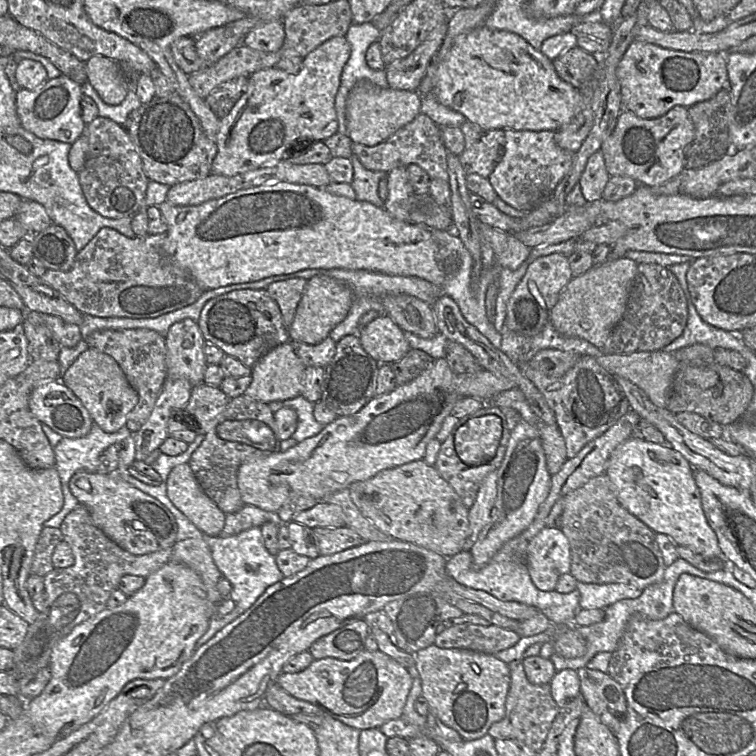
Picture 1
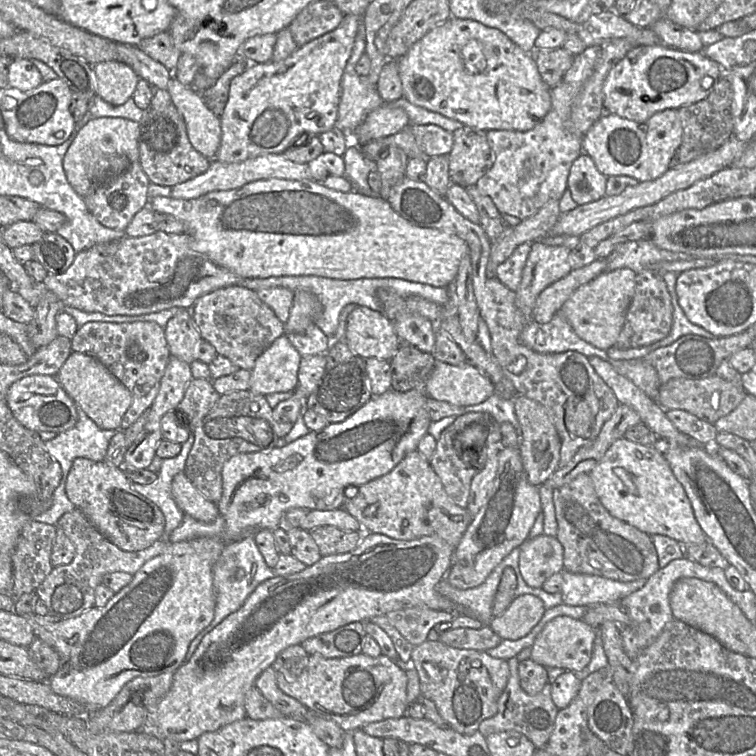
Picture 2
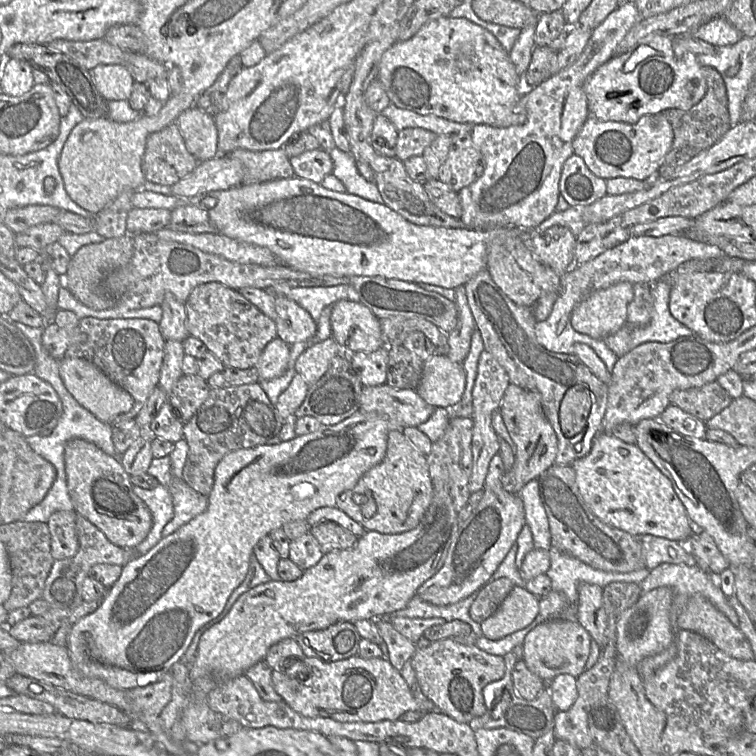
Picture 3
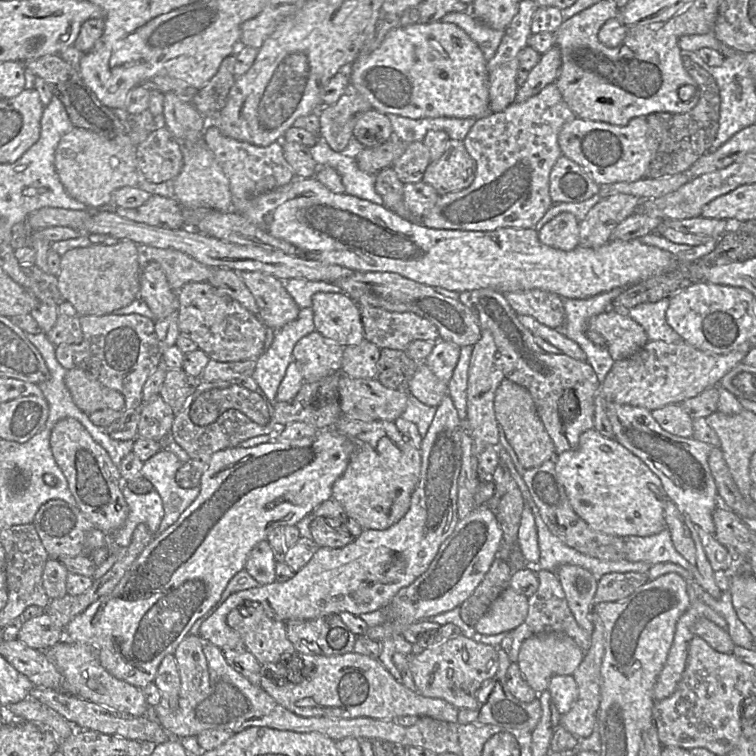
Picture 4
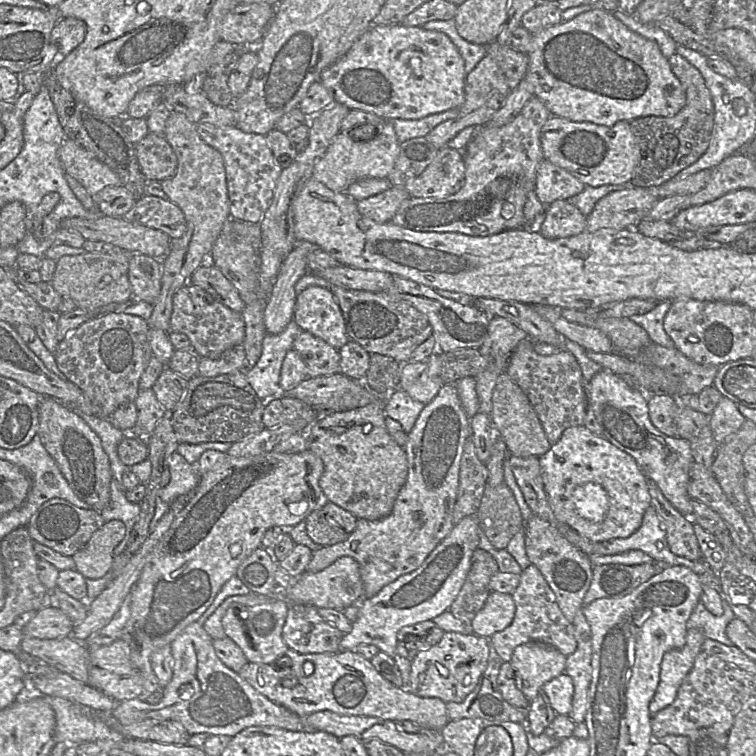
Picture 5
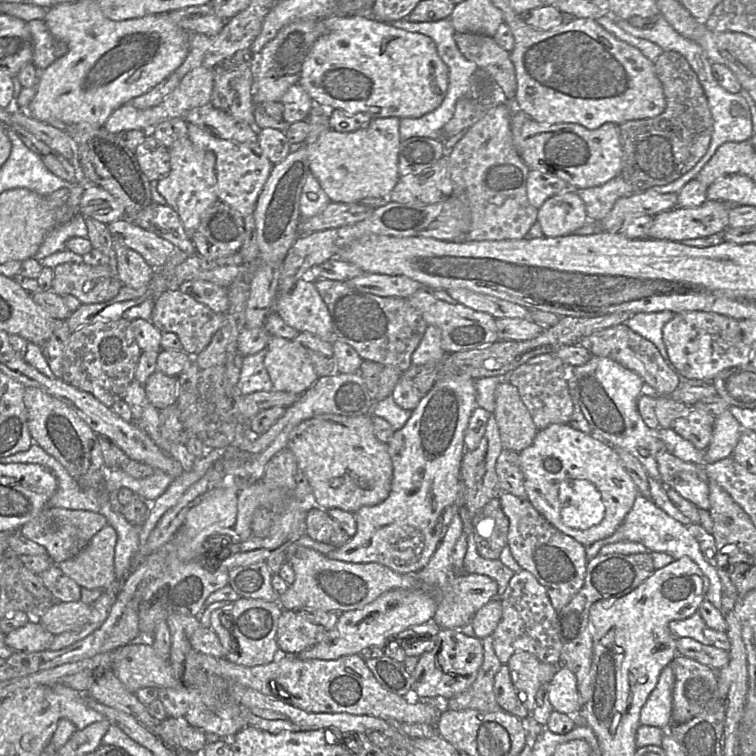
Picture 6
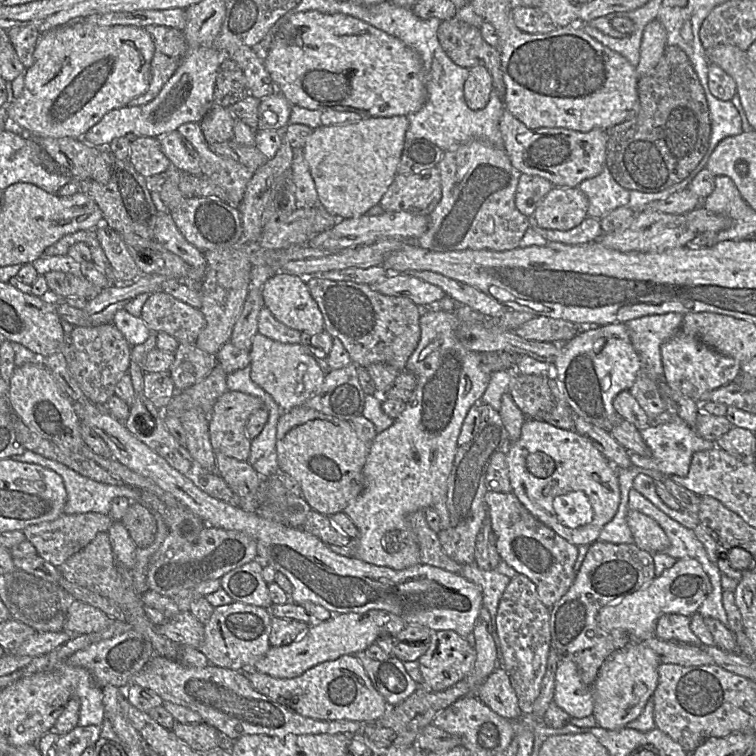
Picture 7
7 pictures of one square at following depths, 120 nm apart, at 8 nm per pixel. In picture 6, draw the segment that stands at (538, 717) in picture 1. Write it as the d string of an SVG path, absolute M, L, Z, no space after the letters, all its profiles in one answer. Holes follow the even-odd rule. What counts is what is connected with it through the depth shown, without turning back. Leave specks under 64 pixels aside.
M492 636L483 639L483 662L472 685L459 695L444 701L443 709L478 710L494 713L502 711L496 701L493 683L494 677L502 664L494 653Z

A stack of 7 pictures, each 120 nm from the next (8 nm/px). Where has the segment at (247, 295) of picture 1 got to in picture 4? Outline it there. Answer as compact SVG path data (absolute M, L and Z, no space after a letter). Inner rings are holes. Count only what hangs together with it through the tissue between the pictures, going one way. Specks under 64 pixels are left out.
M190 282L177 293L177 324L180 333L190 338L198 349L218 362L256 360L264 351L266 326L239 302L208 282Z

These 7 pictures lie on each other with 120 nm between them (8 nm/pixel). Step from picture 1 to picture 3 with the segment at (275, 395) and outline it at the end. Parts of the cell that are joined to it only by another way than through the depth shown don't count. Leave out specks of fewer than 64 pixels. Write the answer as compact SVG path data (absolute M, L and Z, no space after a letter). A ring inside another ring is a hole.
M278 337L264 348L256 364L259 380L271 380L285 373L290 358L290 345Z

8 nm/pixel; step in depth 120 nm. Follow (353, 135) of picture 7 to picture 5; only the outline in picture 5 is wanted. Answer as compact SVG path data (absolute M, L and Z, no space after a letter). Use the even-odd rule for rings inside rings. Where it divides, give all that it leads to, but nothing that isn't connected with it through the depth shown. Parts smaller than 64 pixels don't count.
M385 120L377 129L377 135L367 141L357 141L348 134L339 132L325 154L315 163L313 178L332 191L343 193L359 179L388 177L399 155L400 142L391 120Z

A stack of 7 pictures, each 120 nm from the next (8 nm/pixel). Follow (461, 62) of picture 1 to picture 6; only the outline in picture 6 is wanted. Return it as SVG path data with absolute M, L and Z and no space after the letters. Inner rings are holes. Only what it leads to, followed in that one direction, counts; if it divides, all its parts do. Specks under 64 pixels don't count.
M333 15L322 21L325 33L312 45L297 83L309 94L315 106L342 109L349 114L368 113L373 118L416 118L440 106L448 89L449 69L429 36L397 28L367 15Z

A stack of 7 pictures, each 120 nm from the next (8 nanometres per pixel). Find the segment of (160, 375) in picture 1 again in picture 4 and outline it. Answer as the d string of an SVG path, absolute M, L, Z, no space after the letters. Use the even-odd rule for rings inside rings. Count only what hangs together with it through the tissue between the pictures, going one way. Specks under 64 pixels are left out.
M139 314L81 316L83 340L79 344L56 346L55 355L66 370L79 368L93 375L102 385L120 392L125 399L121 410L103 409L89 414L96 426L107 428L128 410L139 410L144 403L142 389L151 373L162 364L154 320Z

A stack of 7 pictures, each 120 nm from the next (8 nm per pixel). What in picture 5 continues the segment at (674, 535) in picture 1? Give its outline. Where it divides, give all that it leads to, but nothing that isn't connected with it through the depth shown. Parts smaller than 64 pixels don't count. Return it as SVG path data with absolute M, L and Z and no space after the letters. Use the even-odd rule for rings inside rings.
M573 426L567 428L560 439L551 445L550 449L539 457L541 474L545 491L548 495L553 512L558 520L568 524L582 536L593 542L607 542L616 538L626 538L633 534L642 524L645 511L651 506L651 497L648 491L647 477L640 469L635 459L628 453L622 451L604 436L596 436L588 428L583 426Z

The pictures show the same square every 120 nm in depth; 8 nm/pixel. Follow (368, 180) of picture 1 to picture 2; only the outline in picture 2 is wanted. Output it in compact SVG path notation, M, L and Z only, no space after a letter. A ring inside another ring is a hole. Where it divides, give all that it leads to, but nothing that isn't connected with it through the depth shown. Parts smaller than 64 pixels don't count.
M351 142L347 147L345 154L342 156L345 162L345 177L351 182L354 190L357 192L371 197L373 194L378 194L373 192L368 184L368 175L371 172L377 171L377 164L375 161L367 159L361 152L360 146L356 143Z

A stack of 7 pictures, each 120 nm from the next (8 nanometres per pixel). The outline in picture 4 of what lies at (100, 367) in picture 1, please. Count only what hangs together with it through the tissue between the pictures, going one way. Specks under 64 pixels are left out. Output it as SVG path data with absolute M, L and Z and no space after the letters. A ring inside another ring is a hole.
M82 369L66 370L64 381L74 403L87 415L97 410L121 410L124 407L125 399L120 392L105 387Z

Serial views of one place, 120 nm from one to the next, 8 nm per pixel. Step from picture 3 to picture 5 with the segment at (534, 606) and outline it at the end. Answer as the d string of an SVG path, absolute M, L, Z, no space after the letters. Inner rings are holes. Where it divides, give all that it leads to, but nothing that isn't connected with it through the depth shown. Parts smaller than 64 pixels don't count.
M491 592L470 625L474 635L489 639L507 628L515 615L515 603L510 594Z

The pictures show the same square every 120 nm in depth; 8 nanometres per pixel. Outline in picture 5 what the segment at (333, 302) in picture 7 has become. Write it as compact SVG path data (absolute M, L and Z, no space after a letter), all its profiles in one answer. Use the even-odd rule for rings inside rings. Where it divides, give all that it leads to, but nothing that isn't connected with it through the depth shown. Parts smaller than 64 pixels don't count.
M331 286L330 290L342 311L349 340L361 345L369 354L382 354L405 364L415 348L433 334L431 325L421 312L386 292L349 290L339 286Z

